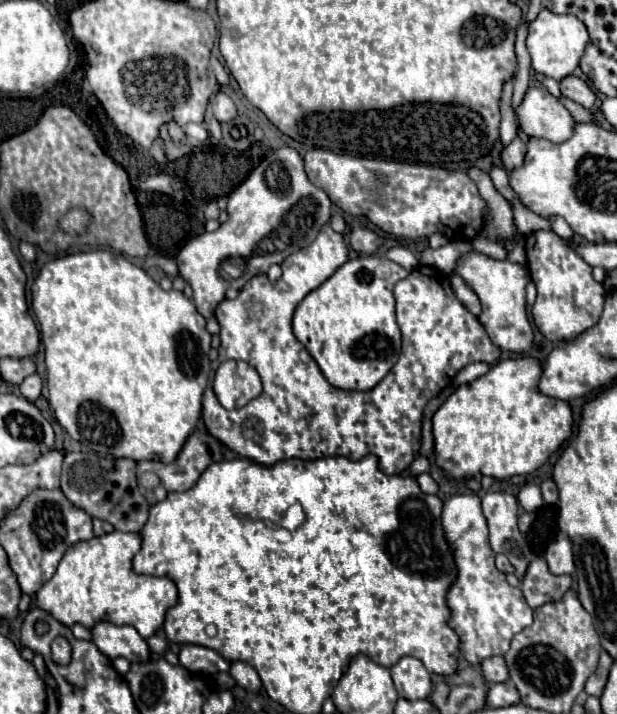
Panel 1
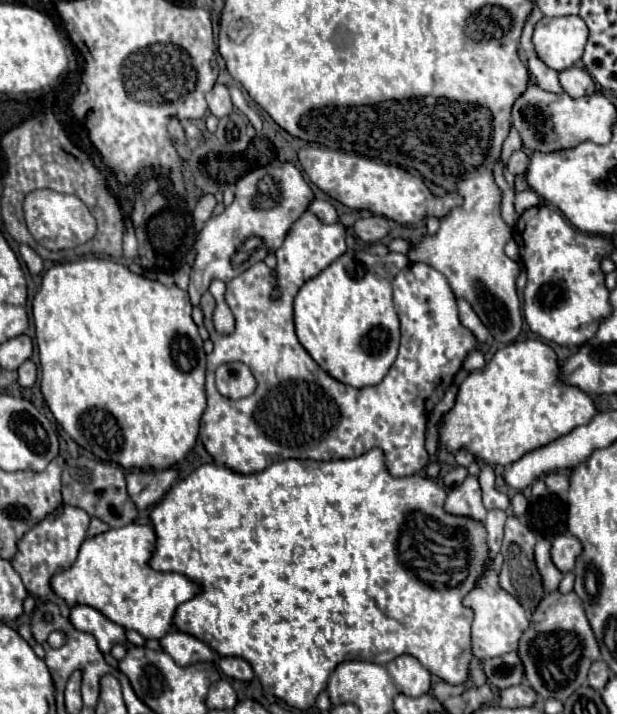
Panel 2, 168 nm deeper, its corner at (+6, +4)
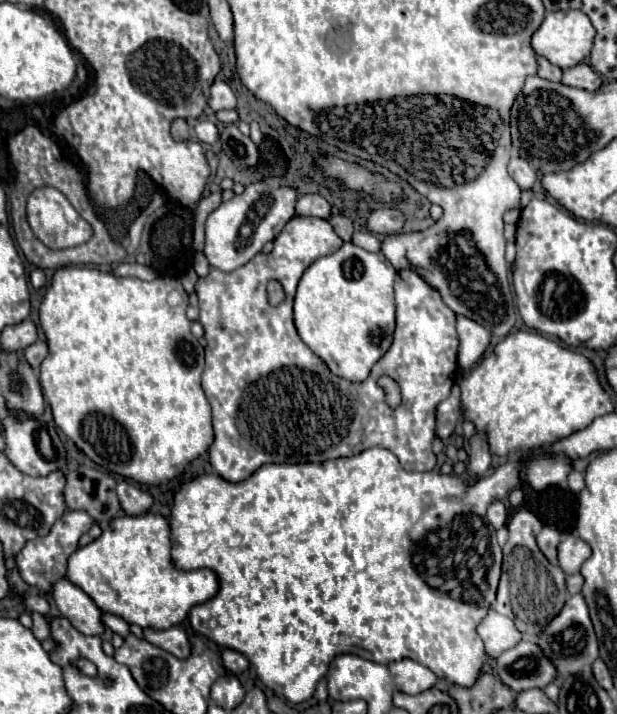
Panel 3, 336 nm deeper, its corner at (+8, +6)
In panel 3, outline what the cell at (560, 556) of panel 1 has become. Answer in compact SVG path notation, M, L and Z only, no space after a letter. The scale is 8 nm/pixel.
M566 534L558 544L558 566L564 570L564 574L576 574L590 554L592 550L582 538L576 534Z

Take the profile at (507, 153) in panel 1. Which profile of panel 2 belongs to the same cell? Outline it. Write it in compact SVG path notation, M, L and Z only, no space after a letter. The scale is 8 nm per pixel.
M522 150L514 152L514 154L510 156L510 160L508 160L508 170L510 170L514 176L524 176L526 168L528 168L528 156L526 156L526 152L522 152Z

